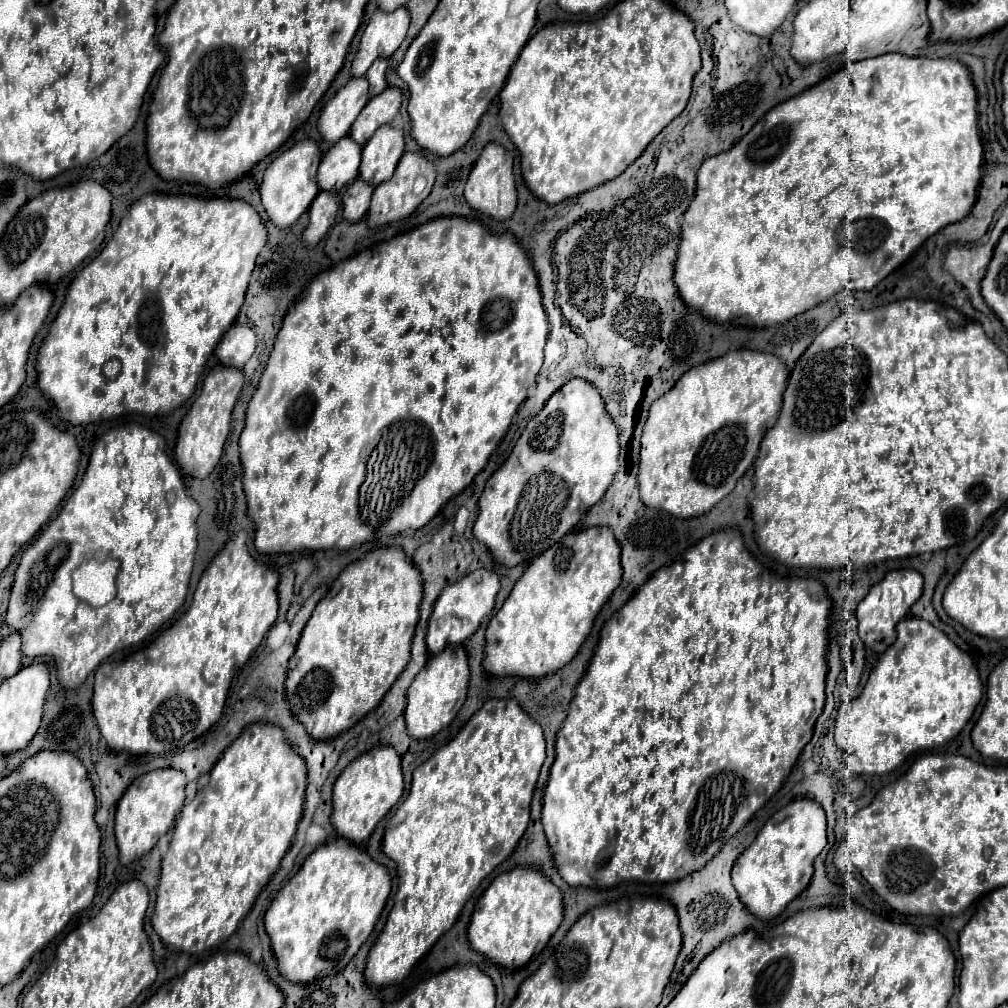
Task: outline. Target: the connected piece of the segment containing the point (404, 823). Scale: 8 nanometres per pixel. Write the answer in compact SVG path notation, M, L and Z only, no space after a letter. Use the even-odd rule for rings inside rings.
M501 698L485 702L449 744L413 772L411 792L387 822L381 842L381 850L397 864L399 888L385 928L367 956L367 984L391 986L403 982L415 962L455 924L483 878L511 856L529 824L529 804L543 760L545 738L541 726L521 710L517 700Z

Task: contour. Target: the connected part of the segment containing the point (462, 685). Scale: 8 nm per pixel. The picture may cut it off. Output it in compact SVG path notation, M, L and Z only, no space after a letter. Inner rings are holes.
M449 646L449 650L431 656L425 668L415 676L407 692L407 708L403 714L407 722L407 734L415 740L423 740L435 736L439 730L449 726L465 702L467 684L469 684L469 666L463 646Z

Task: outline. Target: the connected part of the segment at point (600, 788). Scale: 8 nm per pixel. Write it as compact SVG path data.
M719 530L709 534L707 538L703 538L699 544L691 546L683 558L675 560L673 564L659 568L639 590L637 594L609 620L605 622L603 630L601 630L601 640L595 648L595 654L591 658L591 664L585 672L585 676L581 678L579 686L575 688L575 696L569 704L569 712L567 718L561 726L561 730L557 732L557 744L555 744L555 762L551 766L549 772L549 780L545 786L545 796L543 796L543 828L547 834L547 842L549 842L549 850L553 854L555 866L561 874L561 878L571 884L571 886L587 886L587 888L611 888L617 886L619 882L629 882L629 880L639 880L639 882L673 882L673 880L681 880L697 870L701 870L721 848L723 844L737 834L749 820L751 816L783 786L785 778L789 776L791 768L795 766L801 750L805 748L805 744L811 740L813 736L813 726L815 720L819 718L819 714L823 712L823 704L825 704L825 674L827 674L827 662L825 662L825 650L827 650L827 626L829 626L829 608L831 608L831 600L825 592L825 586L813 578L783 578L777 577L771 572L765 572L763 566L759 562L753 560L753 556L745 550L743 546L743 538L737 530Z

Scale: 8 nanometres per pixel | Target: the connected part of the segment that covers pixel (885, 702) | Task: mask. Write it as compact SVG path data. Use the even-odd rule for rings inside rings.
M903 618L895 644L881 656L863 692L845 704L841 700L837 710L835 744L843 750L845 768L855 774L887 774L909 754L947 744L969 722L981 696L973 660L933 624Z

